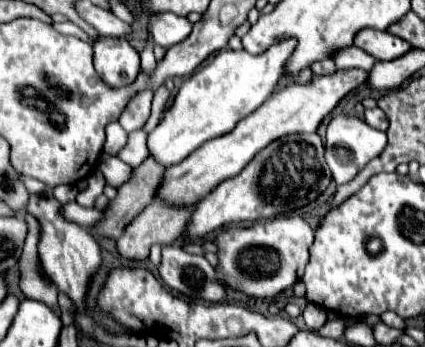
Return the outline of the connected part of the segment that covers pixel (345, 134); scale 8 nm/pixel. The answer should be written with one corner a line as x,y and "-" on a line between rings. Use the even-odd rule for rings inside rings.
337,115
335,119
331,119
327,127
327,139
325,139
325,157
327,157
327,165
331,167
333,181
337,185
349,183
371,159
381,155
385,145
387,145
385,133
369,127
363,119
345,117
345,115

